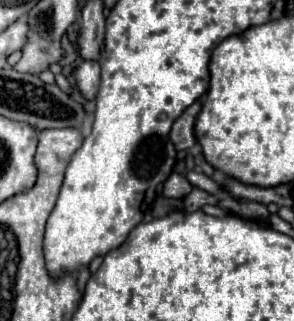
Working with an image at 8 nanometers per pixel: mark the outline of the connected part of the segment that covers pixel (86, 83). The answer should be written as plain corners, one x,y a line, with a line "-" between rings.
84,60
76,70
78,88
86,98
94,98
100,86
100,64
96,60

